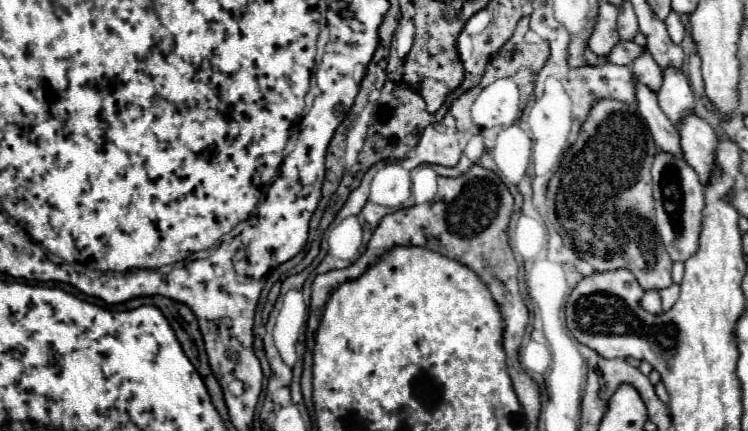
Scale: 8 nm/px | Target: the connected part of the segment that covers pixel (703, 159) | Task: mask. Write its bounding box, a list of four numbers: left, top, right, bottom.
[676,114,718,184]

